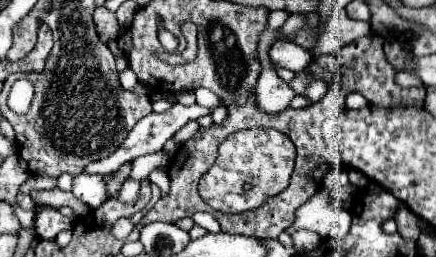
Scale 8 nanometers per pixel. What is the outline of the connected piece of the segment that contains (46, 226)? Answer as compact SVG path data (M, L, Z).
M42 207L36 215L36 235L40 241L54 241L56 235L64 229L74 227L74 217L64 217L58 209Z

